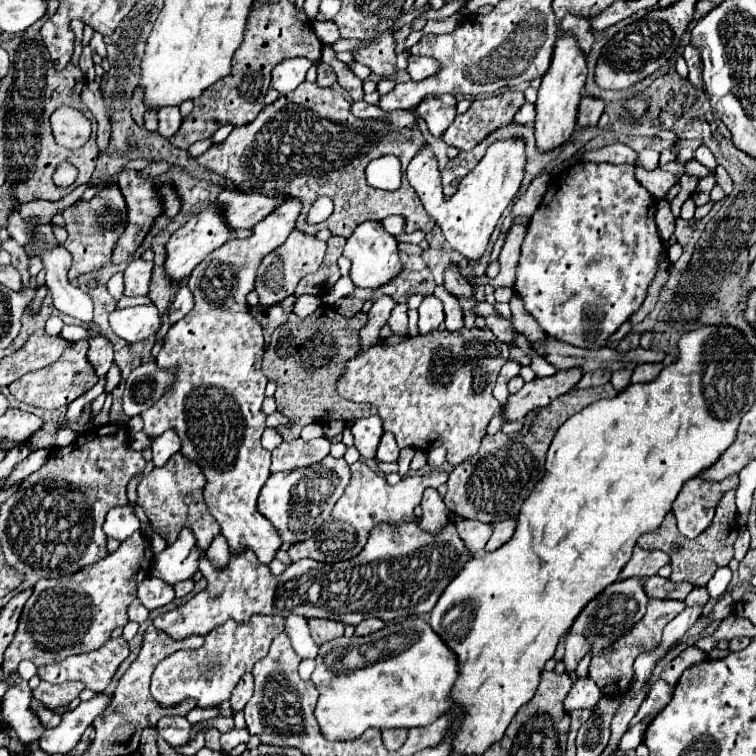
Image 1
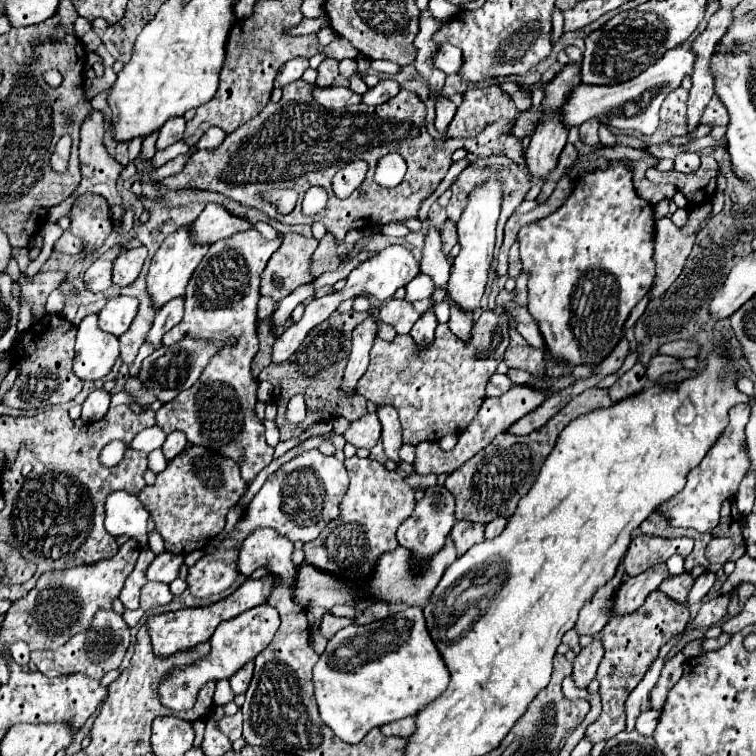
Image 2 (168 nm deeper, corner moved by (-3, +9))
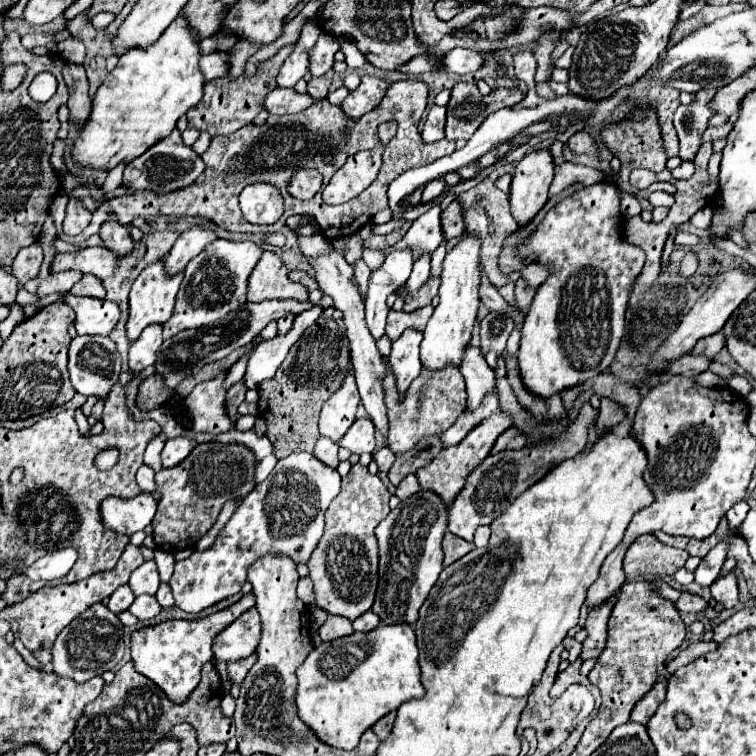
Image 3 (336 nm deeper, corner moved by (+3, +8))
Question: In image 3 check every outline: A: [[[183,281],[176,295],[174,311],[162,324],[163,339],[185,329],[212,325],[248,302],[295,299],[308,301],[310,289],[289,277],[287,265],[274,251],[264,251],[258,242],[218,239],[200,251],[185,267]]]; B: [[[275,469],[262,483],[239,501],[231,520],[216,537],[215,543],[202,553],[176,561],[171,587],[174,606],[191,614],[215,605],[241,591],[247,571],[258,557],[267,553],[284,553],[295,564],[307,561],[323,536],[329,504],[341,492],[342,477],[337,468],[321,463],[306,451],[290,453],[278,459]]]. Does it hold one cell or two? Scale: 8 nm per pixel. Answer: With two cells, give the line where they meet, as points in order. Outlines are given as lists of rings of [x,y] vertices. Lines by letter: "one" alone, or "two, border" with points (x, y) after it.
A: two, border (264, 251), (247, 277), (247, 302)
B: one

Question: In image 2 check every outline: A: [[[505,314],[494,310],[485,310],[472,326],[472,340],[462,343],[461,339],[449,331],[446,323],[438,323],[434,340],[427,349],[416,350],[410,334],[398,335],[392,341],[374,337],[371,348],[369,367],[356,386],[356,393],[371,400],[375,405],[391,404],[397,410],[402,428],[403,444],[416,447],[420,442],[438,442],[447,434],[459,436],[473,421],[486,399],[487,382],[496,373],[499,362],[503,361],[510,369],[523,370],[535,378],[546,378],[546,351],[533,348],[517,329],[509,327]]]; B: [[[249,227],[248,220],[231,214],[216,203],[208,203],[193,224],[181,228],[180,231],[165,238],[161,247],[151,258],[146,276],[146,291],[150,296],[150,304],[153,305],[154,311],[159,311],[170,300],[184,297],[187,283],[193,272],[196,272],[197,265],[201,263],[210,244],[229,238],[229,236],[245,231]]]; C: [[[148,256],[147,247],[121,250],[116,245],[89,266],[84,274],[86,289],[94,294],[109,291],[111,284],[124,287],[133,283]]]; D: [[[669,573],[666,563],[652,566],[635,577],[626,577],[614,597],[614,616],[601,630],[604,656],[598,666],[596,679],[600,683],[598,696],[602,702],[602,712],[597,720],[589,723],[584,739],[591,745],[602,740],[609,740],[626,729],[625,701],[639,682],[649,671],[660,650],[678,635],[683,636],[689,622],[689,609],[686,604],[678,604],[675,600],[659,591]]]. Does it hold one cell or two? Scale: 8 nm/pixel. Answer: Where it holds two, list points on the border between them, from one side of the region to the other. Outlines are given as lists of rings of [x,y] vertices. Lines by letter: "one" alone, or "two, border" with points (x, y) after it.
A: two, border (510, 328), (509, 341), (504, 349), (502, 360)
B: two, border (189, 226), (188, 232), (192, 240), (195, 243), (208, 245)
C: two, border (121, 250), (111, 262), (111, 280), (113, 283)
D: two, border (658, 591), (653, 591), (633, 611), (614, 615)

